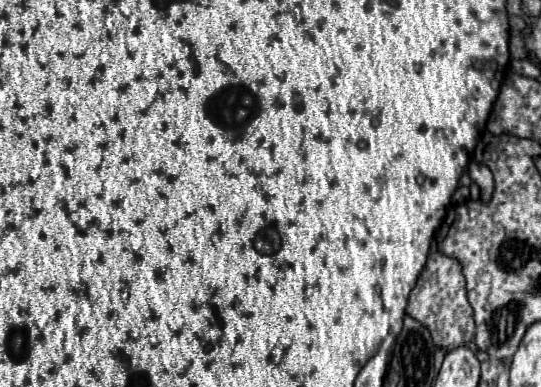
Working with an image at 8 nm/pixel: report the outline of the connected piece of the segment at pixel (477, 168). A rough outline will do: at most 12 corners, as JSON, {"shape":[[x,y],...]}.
{"shape":[[470,163],[470,177],[482,191],[482,201],[494,191],[492,171],[486,165]]}

